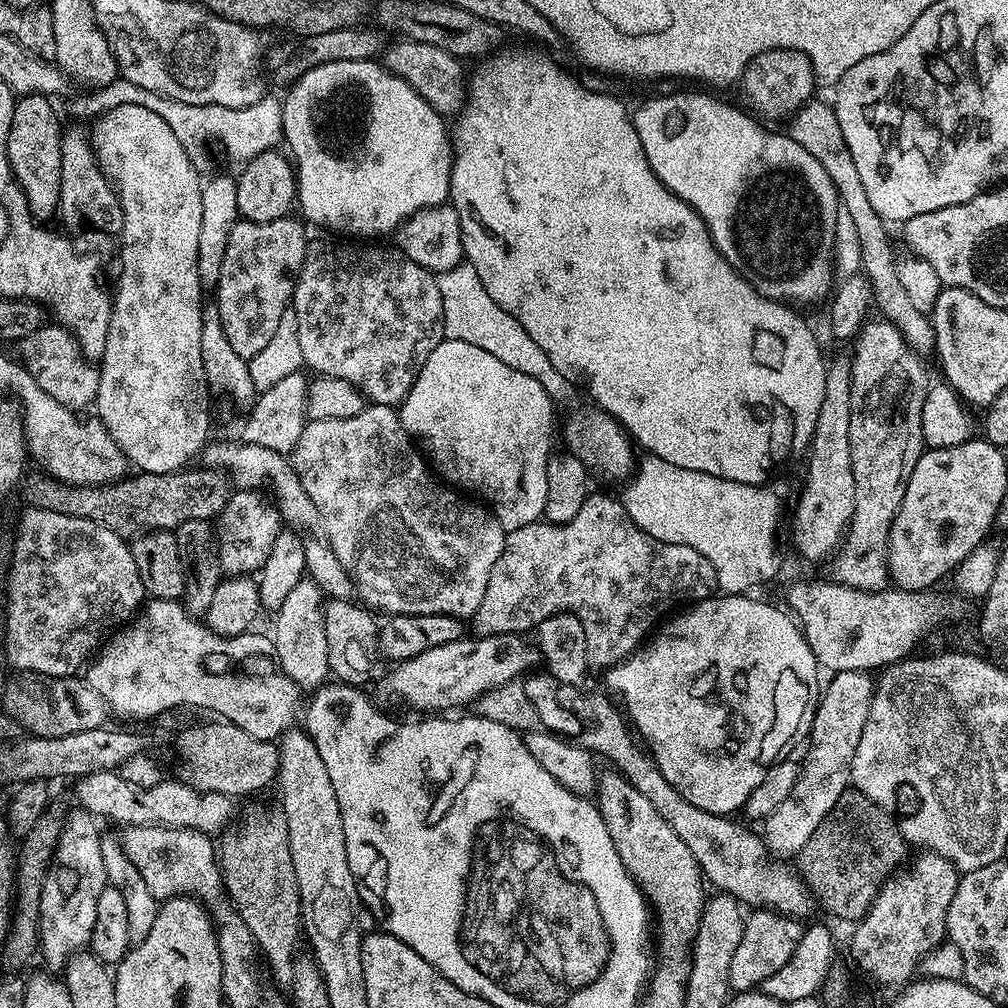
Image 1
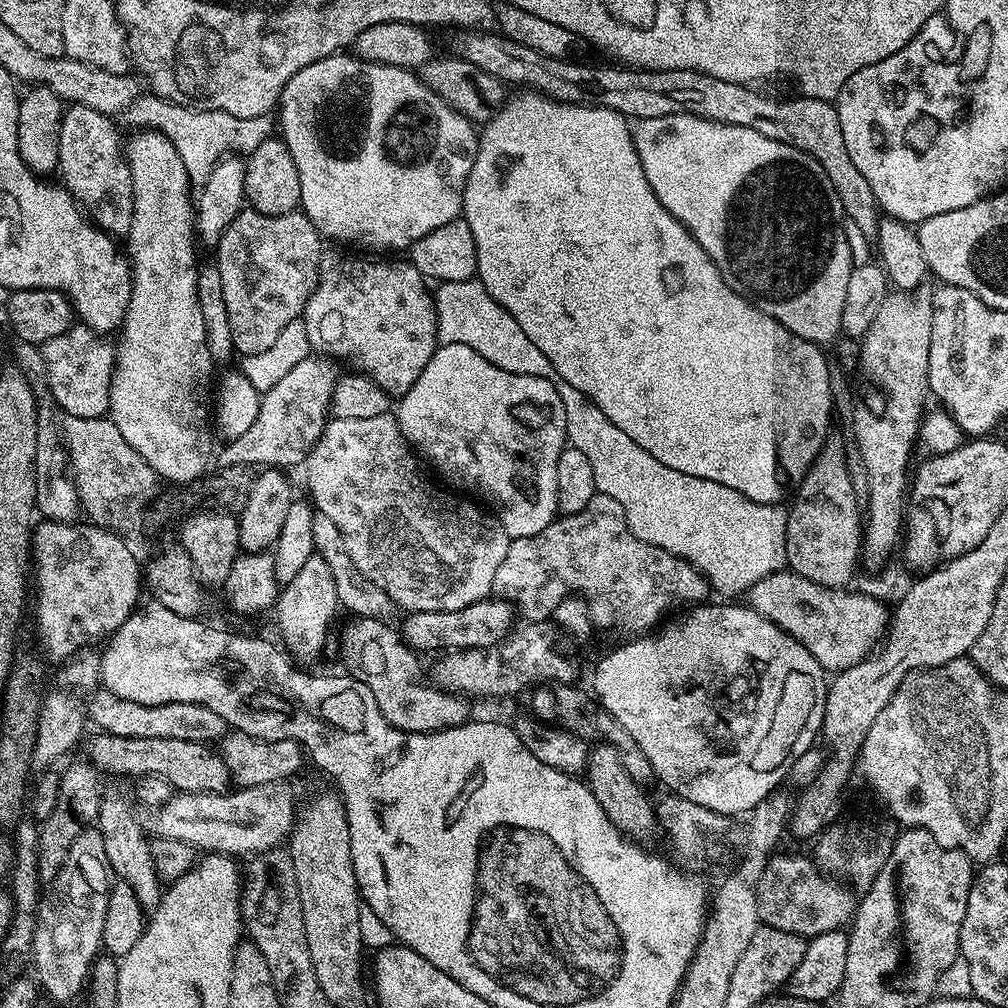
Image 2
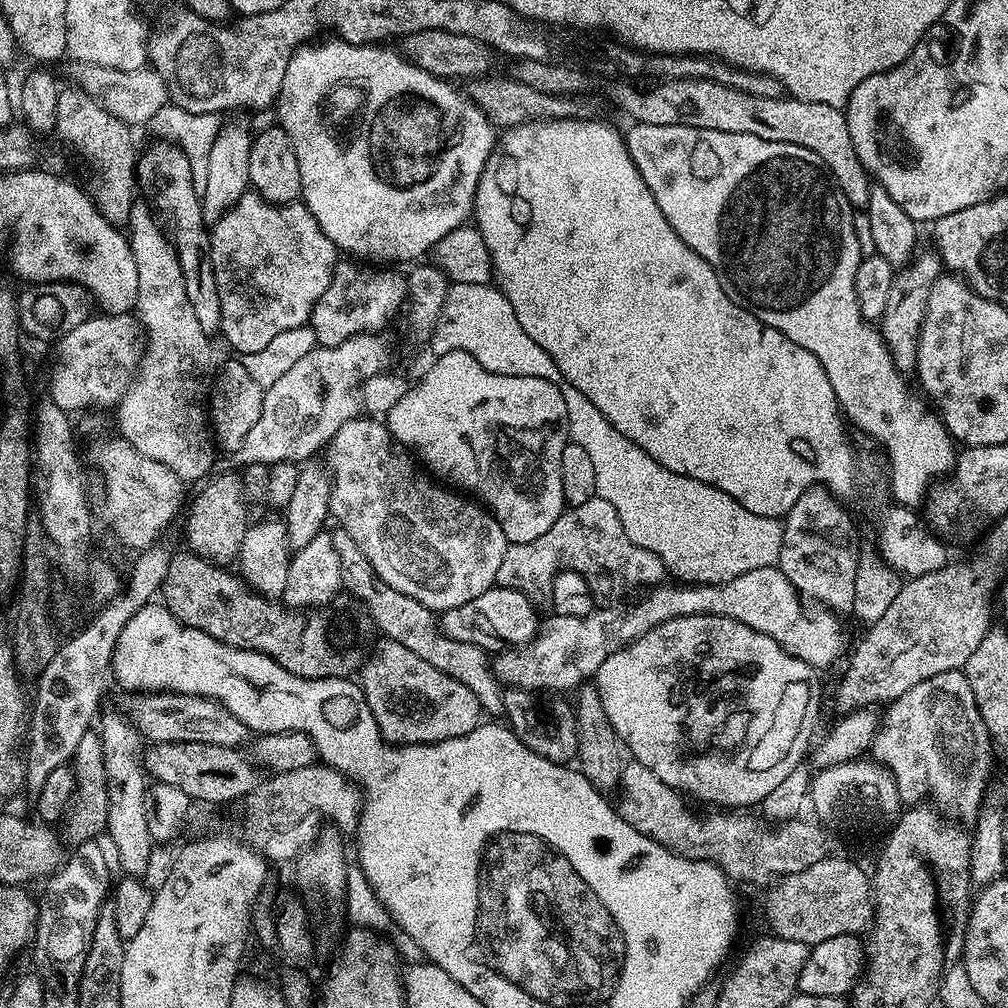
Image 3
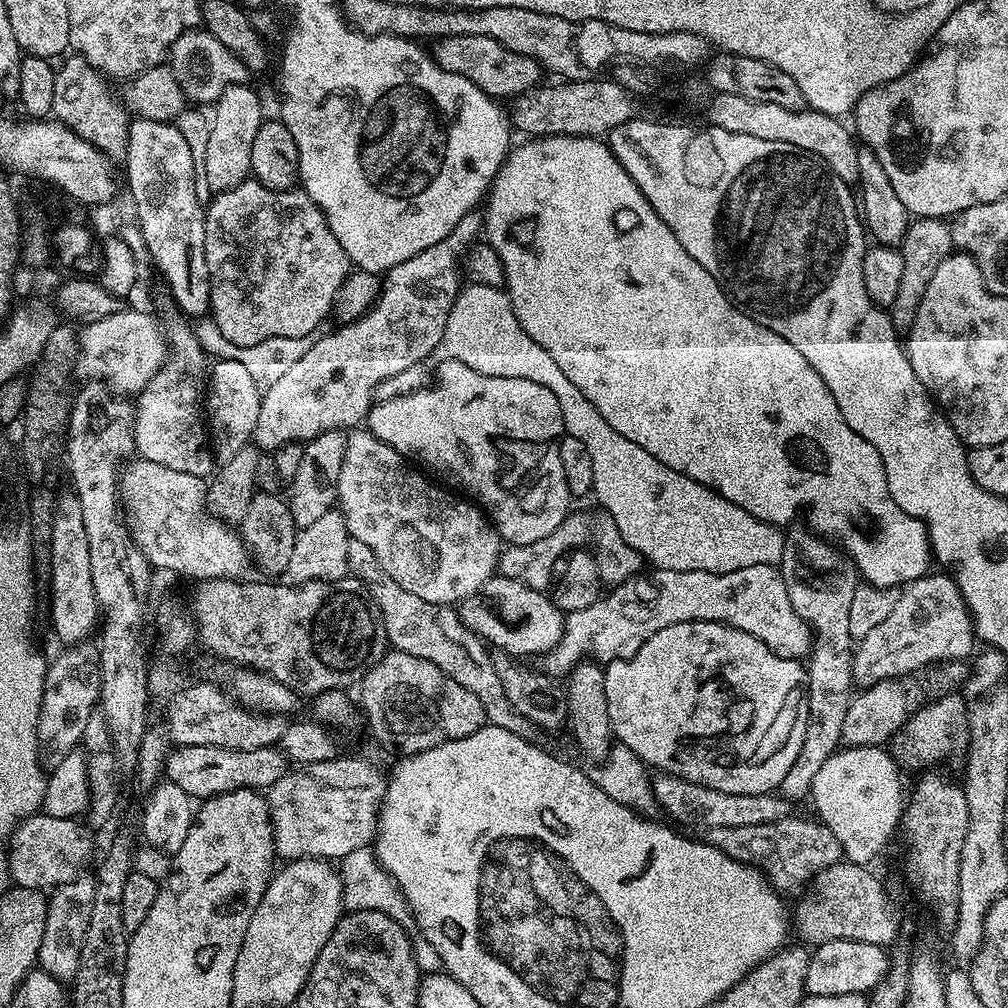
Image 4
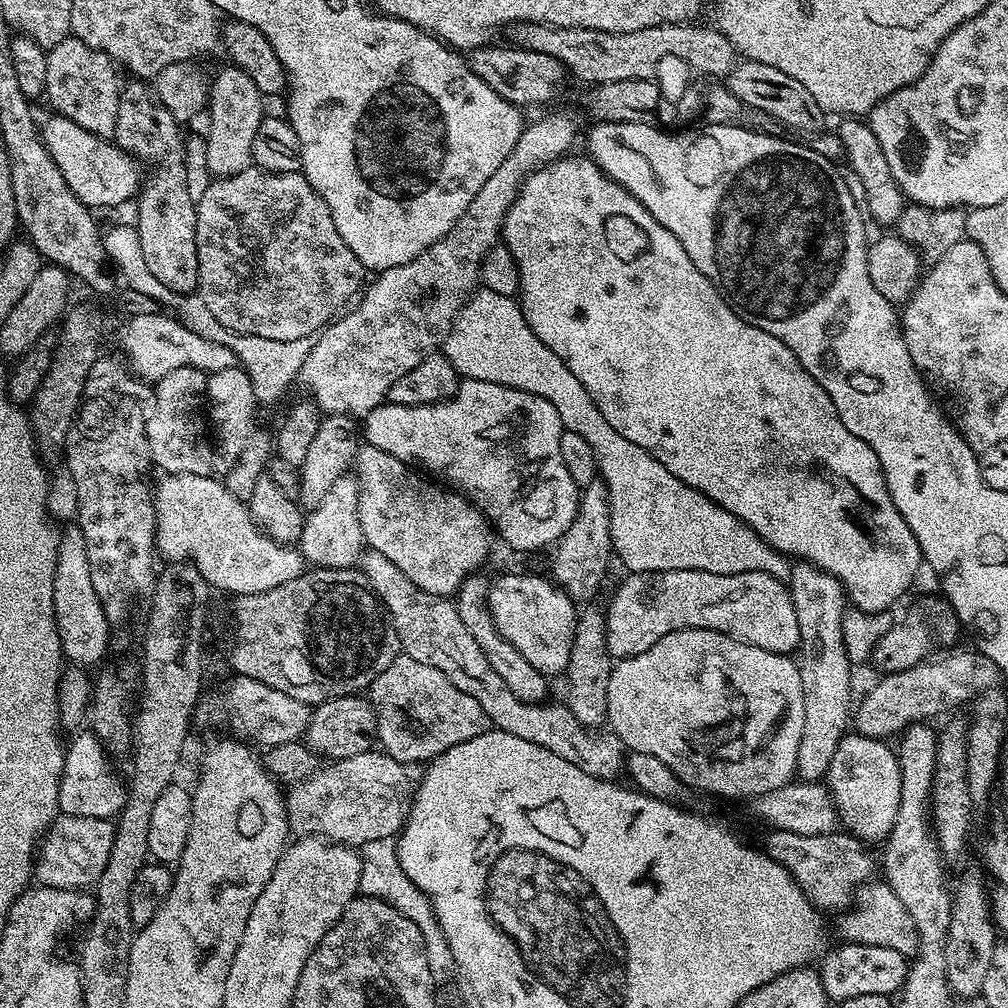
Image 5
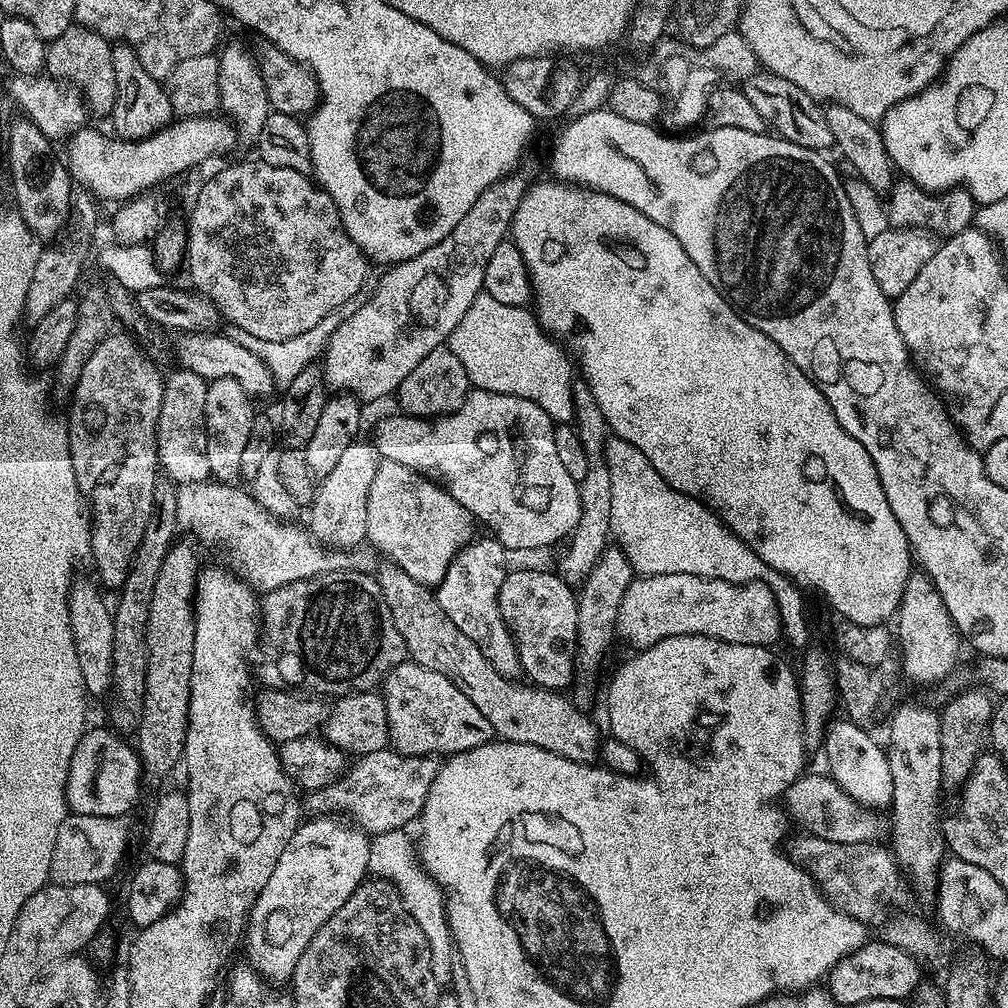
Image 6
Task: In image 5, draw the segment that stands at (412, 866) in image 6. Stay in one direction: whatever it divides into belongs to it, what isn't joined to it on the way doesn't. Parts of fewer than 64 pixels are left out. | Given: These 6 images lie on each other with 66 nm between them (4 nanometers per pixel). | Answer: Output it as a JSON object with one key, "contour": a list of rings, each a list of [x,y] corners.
{"contour":[[[388,837],[366,842],[360,846],[359,854],[362,862],[359,893],[363,896],[378,897],[379,900],[386,901],[404,917],[409,918],[414,926],[422,930],[423,942],[426,943],[426,966],[429,967],[431,978],[438,986],[444,986],[444,983],[448,981],[451,983],[457,971],[456,959],[450,951],[449,944],[441,934],[432,903],[410,882],[402,870],[401,863],[398,862],[396,840],[393,837]]]}

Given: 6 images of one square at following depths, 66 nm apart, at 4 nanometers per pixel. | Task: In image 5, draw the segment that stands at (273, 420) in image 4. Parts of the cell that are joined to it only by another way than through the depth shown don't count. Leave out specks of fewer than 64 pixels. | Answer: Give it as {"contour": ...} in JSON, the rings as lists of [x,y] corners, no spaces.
{"contour":[[[554,112],[550,116],[534,121],[533,124],[525,123],[520,129],[518,142],[514,150],[510,150],[506,162],[502,162],[502,166],[498,166],[498,170],[494,170],[494,174],[486,178],[482,190],[474,194],[474,202],[466,206],[462,218],[454,222],[450,234],[438,238],[438,242],[422,250],[418,258],[379,273],[373,279],[376,281],[363,289],[359,297],[360,305],[357,308],[349,307],[343,314],[337,315],[336,319],[316,336],[306,362],[302,362],[298,384],[316,401],[321,413],[353,418],[362,418],[370,414],[370,410],[374,410],[389,399],[394,382],[398,382],[402,374],[410,374],[414,366],[421,364],[427,356],[433,355],[443,345],[445,338],[450,334],[454,318],[460,313],[468,297],[477,291],[480,267],[483,266],[488,253],[501,239],[504,219],[510,206],[516,201],[524,177],[537,172],[539,168],[545,168],[553,160],[561,159],[571,149],[568,147],[575,142],[576,131],[579,128],[580,120],[572,112]]]}

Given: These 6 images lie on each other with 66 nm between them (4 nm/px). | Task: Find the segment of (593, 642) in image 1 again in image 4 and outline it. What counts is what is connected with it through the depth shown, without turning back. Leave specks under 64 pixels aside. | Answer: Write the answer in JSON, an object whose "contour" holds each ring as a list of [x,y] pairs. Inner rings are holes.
{"contour":[[[603,510],[596,512],[569,511],[567,518],[546,538],[538,538],[538,542],[529,544],[509,544],[501,551],[498,565],[499,575],[506,578],[521,580],[526,586],[547,589],[552,582],[552,572],[558,561],[563,560],[573,550],[584,550],[591,546],[599,555],[604,555],[603,563],[612,567],[616,578],[635,576],[641,571],[642,558],[624,541],[622,534],[618,534],[618,526],[614,526],[614,518]],[[588,544],[593,544],[588,545]],[[596,548],[597,549],[596,549]],[[600,552],[601,553],[600,553]],[[641,564],[641,565],[640,565]]]}

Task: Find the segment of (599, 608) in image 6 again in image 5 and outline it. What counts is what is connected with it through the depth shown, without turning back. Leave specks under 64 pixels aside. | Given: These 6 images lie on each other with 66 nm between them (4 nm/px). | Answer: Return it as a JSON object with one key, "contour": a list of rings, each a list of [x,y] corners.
{"contour":[[[588,606],[584,613],[577,615],[572,629],[572,645],[570,646],[570,662],[566,669],[568,689],[563,699],[568,705],[570,714],[582,722],[582,726],[596,730],[600,723],[608,720],[608,695],[610,694],[610,674],[614,658],[608,653],[606,642],[606,618],[601,609]]]}

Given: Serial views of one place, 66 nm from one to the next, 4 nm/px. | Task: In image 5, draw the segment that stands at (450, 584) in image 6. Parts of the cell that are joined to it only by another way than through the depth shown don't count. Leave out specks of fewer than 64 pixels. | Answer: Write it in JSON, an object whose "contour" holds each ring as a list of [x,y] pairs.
{"contour":[[[480,574],[469,576],[460,587],[460,591],[455,593],[454,603],[458,618],[462,618],[466,630],[470,630],[470,635],[474,638],[474,642],[478,642],[482,654],[486,654],[486,662],[490,662],[490,667],[498,674],[498,678],[502,678],[502,682],[506,682],[506,686],[510,686],[510,690],[514,690],[514,694],[519,700],[527,704],[547,701],[549,699],[549,677],[534,670],[534,666],[530,666],[530,662],[526,662],[526,658],[522,658],[522,654],[518,654],[518,650],[514,650],[514,646],[510,646],[510,642],[506,642],[506,638],[502,638],[502,634],[494,626],[492,613],[488,610],[490,584],[487,579],[484,581],[482,577],[483,575]]]}

